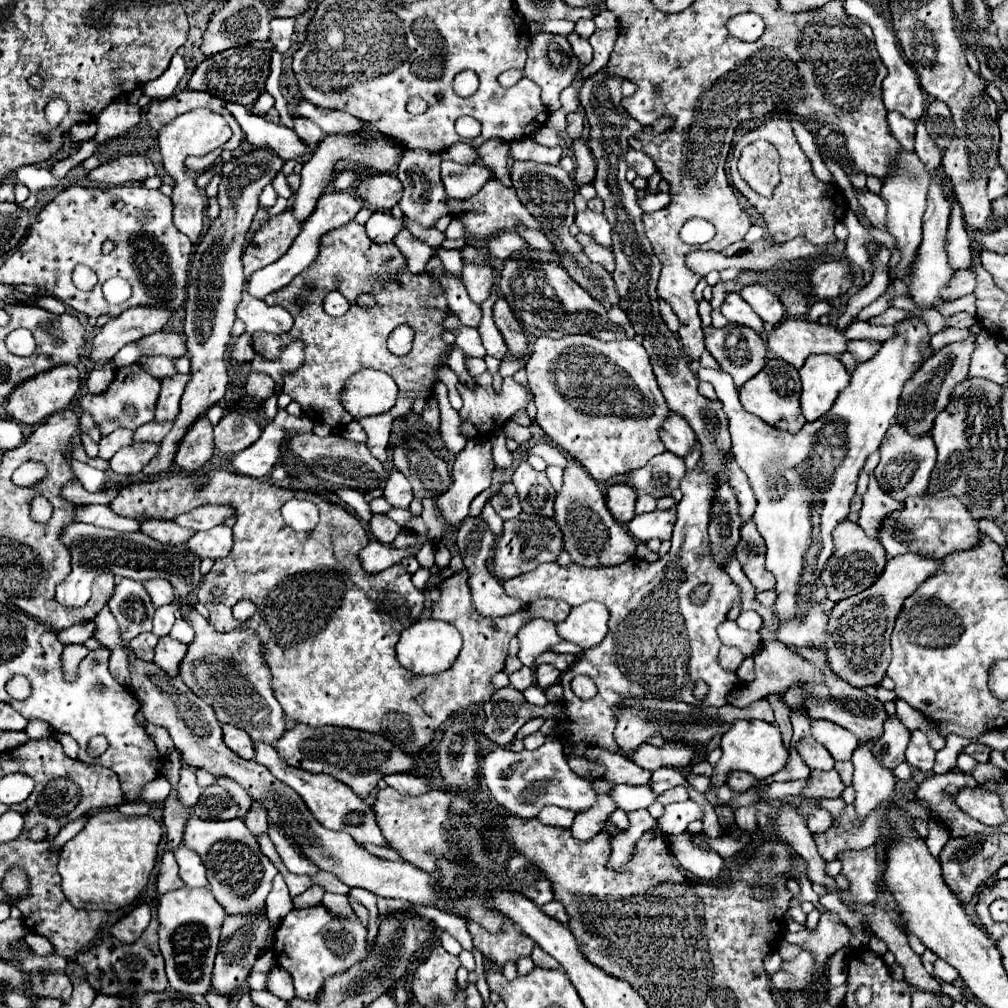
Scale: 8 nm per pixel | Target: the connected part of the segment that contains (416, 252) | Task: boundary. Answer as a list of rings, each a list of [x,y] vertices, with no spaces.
[[[401,230],[395,240],[397,248],[403,252],[403,256],[407,258],[407,264],[409,264],[409,270],[413,274],[421,274],[429,262],[429,258],[433,256],[433,250],[427,246],[427,244],[421,244],[417,238],[411,236],[409,230]]]

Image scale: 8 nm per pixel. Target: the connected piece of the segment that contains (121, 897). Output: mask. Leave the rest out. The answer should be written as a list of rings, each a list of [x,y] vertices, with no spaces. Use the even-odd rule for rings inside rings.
[[[117,808],[89,816],[85,828],[59,852],[61,890],[75,908],[115,911],[131,904],[155,868],[161,826],[151,816],[125,816]]]

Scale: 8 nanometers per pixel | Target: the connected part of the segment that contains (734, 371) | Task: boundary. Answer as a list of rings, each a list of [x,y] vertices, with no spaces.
[[[739,324],[705,328],[705,348],[719,362],[719,366],[733,376],[737,388],[751,380],[767,360],[767,346],[761,336]]]

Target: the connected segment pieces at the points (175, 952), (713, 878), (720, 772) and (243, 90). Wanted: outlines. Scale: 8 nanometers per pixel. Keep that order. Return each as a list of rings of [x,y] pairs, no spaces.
[[[179,888],[159,896],[159,948],[165,958],[169,986],[181,994],[207,994],[217,954],[223,908],[209,888]]]
[[[683,832],[679,836],[669,836],[669,848],[677,858],[677,862],[697,878],[713,884],[721,880],[721,868],[723,868],[721,856],[693,844],[689,832]]]
[[[763,720],[733,722],[733,728],[725,732],[725,736],[721,738],[721,748],[723,748],[723,756],[719,764],[713,768],[715,776],[710,778],[708,789],[721,786],[727,780],[727,772],[731,770],[743,770],[753,774],[759,780],[765,780],[767,776],[773,776],[775,772],[779,772],[789,758],[789,750],[783,744],[779,744],[779,728]]]
[[[257,40],[257,42],[251,42],[249,46],[235,46],[225,52],[219,52],[217,56],[209,56],[193,70],[193,74],[187,82],[187,88],[199,90],[199,92],[209,92],[227,102],[251,106],[257,100],[257,96],[261,94],[265,80],[269,76],[271,50],[273,50],[273,44],[269,40],[265,40],[265,42]]]

